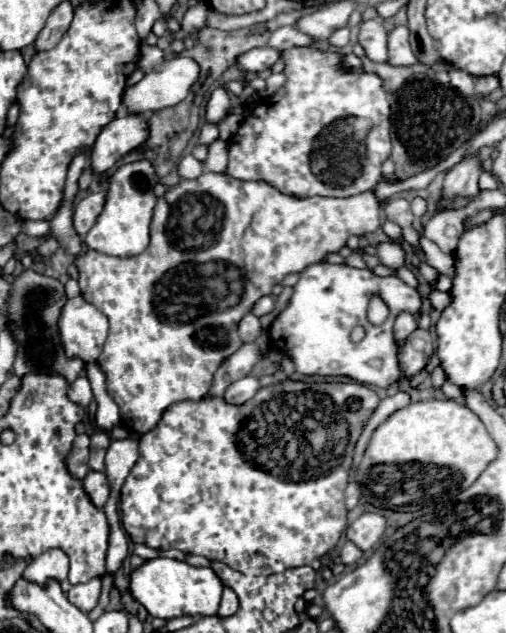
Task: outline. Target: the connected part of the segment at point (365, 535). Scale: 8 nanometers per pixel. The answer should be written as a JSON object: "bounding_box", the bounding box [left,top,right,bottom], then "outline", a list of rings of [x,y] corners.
{"bounding_box":[347,514,385,550],"outline":[[[363,514],[347,528],[347,540],[351,540],[359,550],[371,550],[385,532],[385,518],[379,514]]]}

